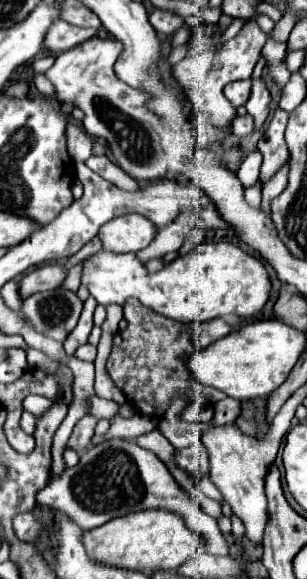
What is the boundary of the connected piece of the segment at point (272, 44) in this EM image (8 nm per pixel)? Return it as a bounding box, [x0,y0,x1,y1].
[262,40,290,90]

